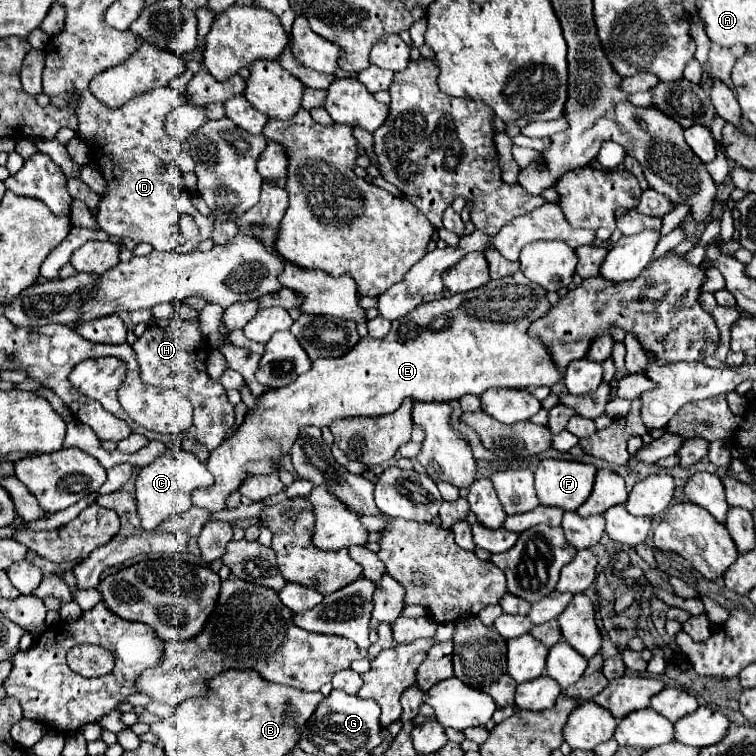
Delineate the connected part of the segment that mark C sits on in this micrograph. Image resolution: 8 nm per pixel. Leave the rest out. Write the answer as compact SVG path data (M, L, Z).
M166 449L166 453L162 453L150 465L142 467L136 475L136 505L142 519L142 527L146 531L154 531L154 527L170 515L180 515L188 511L192 507L192 491L198 487L208 487L212 485L212 481L214 477L194 453L184 449Z

